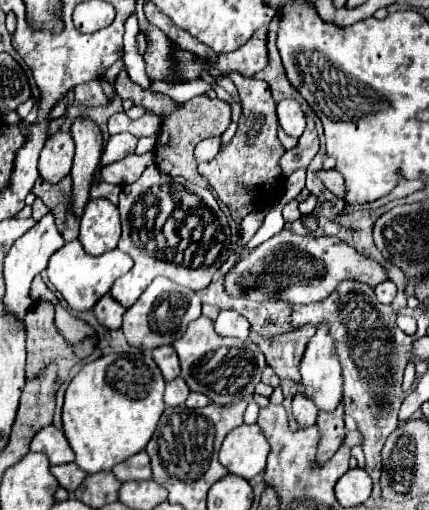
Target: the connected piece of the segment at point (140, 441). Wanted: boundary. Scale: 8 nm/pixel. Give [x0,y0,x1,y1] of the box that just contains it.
[62,353,166,473]

